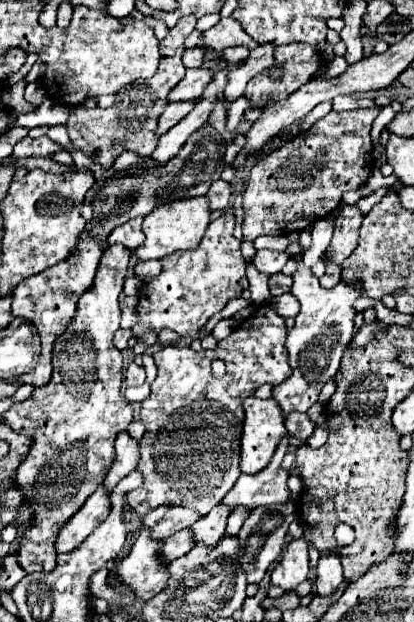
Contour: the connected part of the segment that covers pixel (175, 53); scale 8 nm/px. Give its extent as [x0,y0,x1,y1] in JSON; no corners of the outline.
[67,16,195,168]

